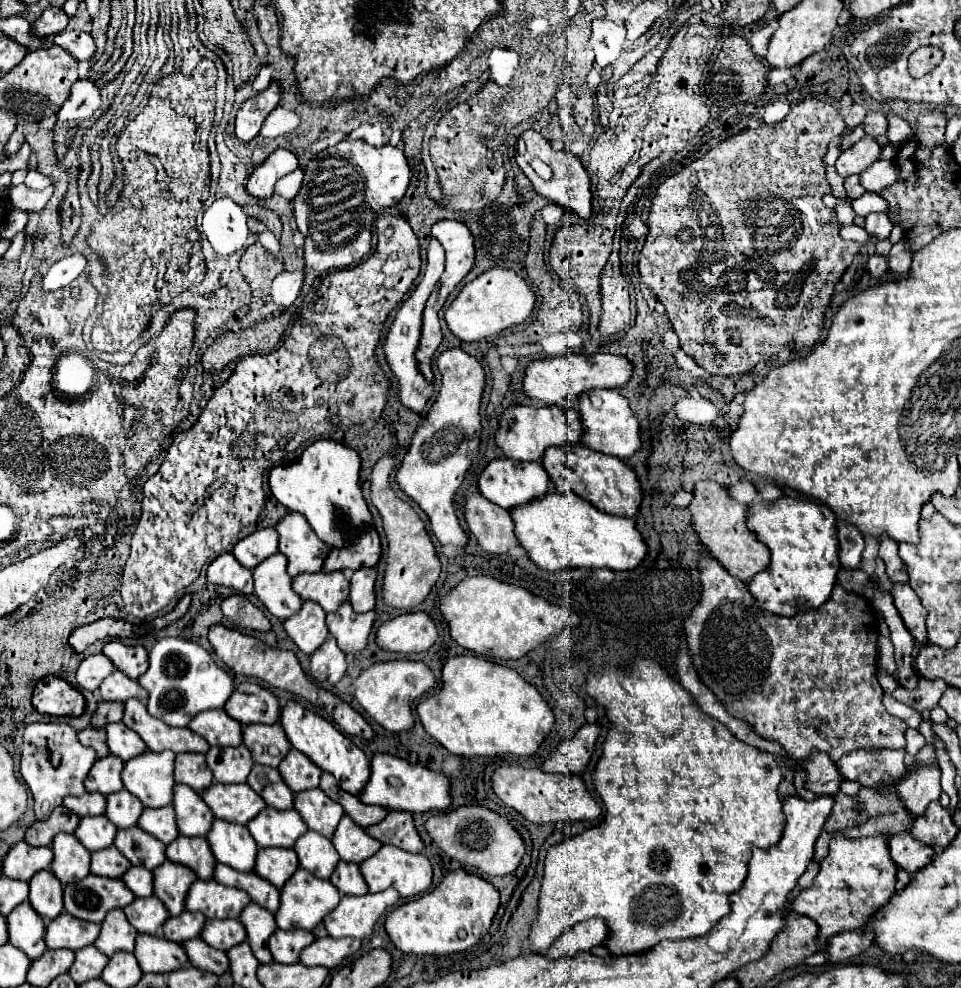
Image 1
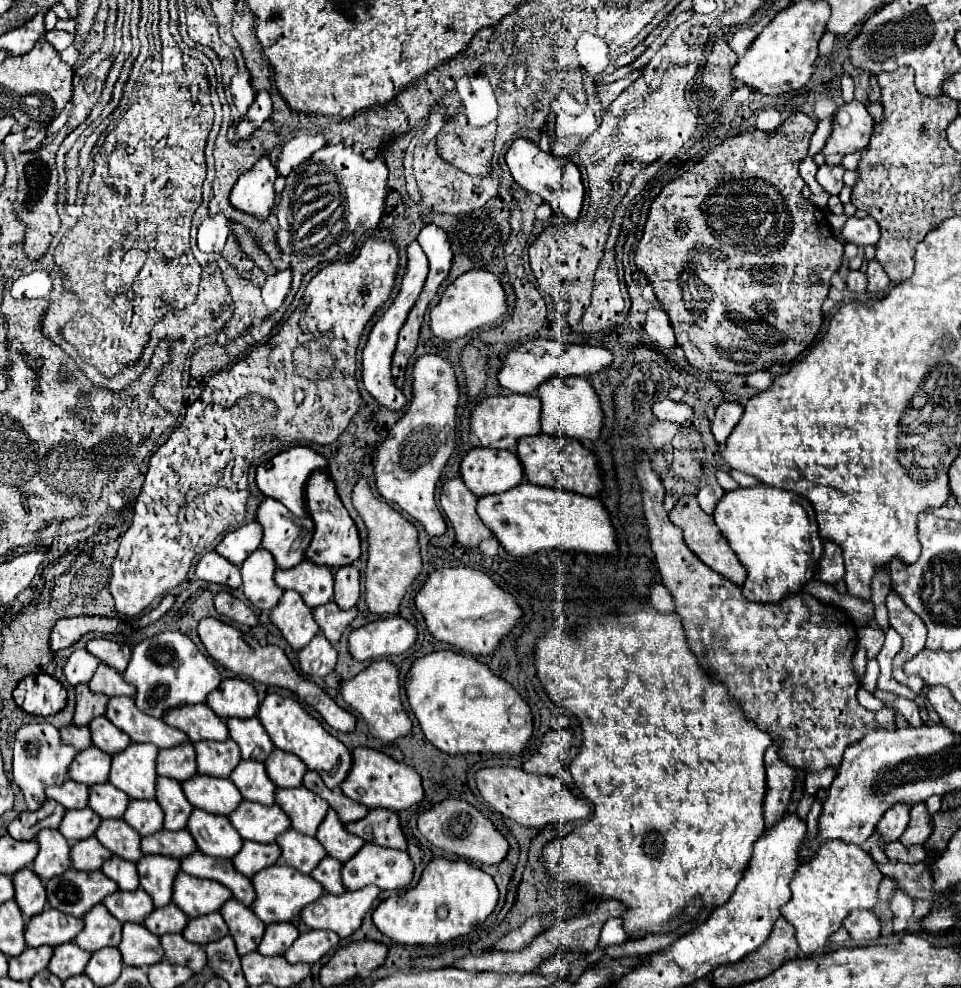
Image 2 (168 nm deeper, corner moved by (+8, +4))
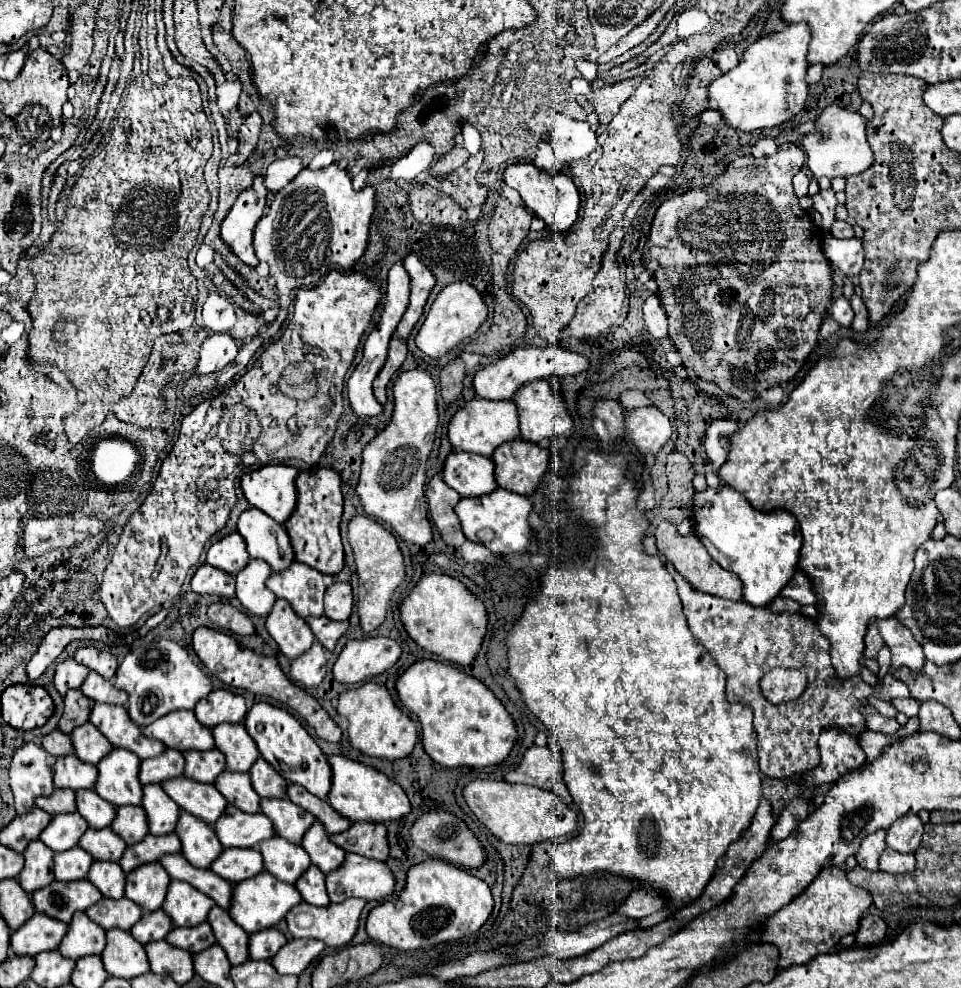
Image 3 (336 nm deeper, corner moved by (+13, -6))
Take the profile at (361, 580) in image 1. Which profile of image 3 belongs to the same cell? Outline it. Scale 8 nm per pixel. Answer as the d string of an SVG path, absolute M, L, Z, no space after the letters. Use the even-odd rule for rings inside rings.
M334 582L324 594L324 614L330 620L348 620L352 612L352 588L344 582Z

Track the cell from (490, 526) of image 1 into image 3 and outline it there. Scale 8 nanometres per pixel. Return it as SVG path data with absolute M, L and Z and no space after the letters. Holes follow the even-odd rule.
M434 476L426 486L426 498L430 506L430 516L448 546L460 548L466 542L460 520L454 512L454 506L462 498L454 488L450 488L440 476Z

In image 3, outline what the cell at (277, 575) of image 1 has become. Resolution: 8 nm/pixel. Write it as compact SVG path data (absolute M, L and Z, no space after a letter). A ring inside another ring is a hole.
M250 560L236 576L236 598L254 616L268 616L276 596L266 588L266 578L272 574L264 560Z

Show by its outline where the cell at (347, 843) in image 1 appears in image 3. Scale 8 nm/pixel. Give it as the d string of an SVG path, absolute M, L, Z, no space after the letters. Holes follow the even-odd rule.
M314 822L310 830L304 834L302 848L310 854L312 864L316 864L324 874L336 870L346 858L346 852L342 852L342 848L330 842L326 830L318 822Z

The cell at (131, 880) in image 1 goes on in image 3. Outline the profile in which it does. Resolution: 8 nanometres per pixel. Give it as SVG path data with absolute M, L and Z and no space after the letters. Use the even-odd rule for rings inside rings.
M94 862L88 872L88 880L106 896L122 898L124 896L124 872L116 862Z

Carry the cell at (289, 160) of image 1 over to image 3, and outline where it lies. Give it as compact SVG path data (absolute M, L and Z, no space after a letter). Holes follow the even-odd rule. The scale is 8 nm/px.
M254 176L254 184L238 196L230 212L226 214L220 236L230 248L238 254L238 258L250 266L258 266L258 258L254 254L252 246L252 234L256 222L262 218L264 208L266 208L266 186L262 176Z

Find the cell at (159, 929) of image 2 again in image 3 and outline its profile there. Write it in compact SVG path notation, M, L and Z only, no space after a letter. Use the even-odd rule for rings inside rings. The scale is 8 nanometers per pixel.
M154 910L154 912L146 912L132 926L130 934L134 934L134 938L140 944L148 944L148 942L154 942L154 940L164 940L170 930L172 930L170 916L166 916L164 910Z

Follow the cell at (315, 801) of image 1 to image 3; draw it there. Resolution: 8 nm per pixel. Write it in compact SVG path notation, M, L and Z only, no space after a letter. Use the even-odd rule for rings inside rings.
M262 798L260 806L262 814L272 820L276 834L292 844L300 844L306 828L310 828L310 824L314 822L314 816L310 816L310 812L298 808L298 804L290 802L288 798Z

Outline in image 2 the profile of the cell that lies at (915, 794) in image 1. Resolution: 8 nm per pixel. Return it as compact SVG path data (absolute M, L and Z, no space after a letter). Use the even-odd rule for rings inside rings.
M893 806L891 810L887 810L887 814L883 814L883 818L875 828L881 834L883 844L889 844L903 834L909 822L909 810L911 806Z

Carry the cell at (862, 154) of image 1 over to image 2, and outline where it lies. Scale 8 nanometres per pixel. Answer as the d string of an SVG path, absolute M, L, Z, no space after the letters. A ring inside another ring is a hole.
M823 164L819 168L819 172L817 172L817 182L821 184L821 188L829 196L839 194L841 188L843 188L843 176L841 176L843 172L845 172L843 166L827 166L827 164Z

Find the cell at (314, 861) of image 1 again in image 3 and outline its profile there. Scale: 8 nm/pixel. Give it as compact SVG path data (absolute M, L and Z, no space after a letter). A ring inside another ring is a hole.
M280 836L260 842L260 854L264 858L264 868L288 884L294 884L310 866L310 856L306 856L304 848Z

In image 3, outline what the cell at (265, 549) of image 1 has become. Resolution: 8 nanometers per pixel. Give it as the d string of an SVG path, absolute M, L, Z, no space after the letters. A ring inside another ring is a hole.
M232 532L232 534L224 536L222 540L214 542L206 556L208 564L212 564L214 568L224 570L228 574L240 572L248 564L248 560L250 560L250 556L246 552L246 542L242 540L242 536L238 536L238 532Z

